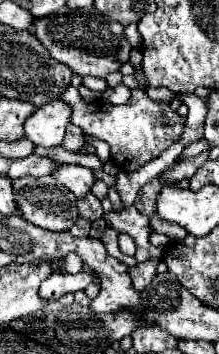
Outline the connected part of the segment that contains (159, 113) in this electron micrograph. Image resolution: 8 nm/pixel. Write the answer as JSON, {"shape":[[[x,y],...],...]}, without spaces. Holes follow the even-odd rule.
{"shape":[[[72,85],[66,88],[59,99],[73,108],[73,118],[71,118],[73,124],[81,126],[89,136],[95,136],[107,142],[113,162],[125,172],[135,172],[143,164],[161,156],[163,150],[167,150],[173,142],[181,138],[181,132],[185,128],[183,116],[179,116],[175,110],[171,110],[163,102],[157,104],[145,92],[139,92],[139,90],[135,90],[135,94],[129,98],[127,104],[117,108],[105,100],[83,102],[78,89]],[[175,116],[177,116],[177,124],[175,124]]]}

